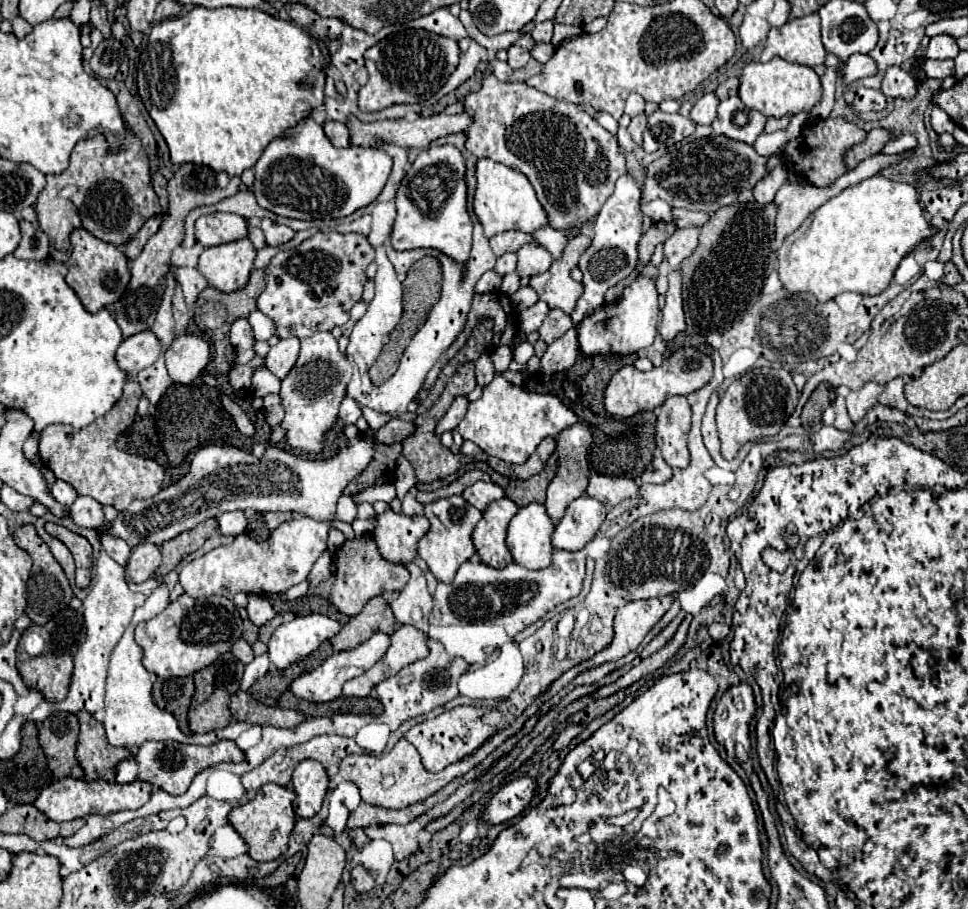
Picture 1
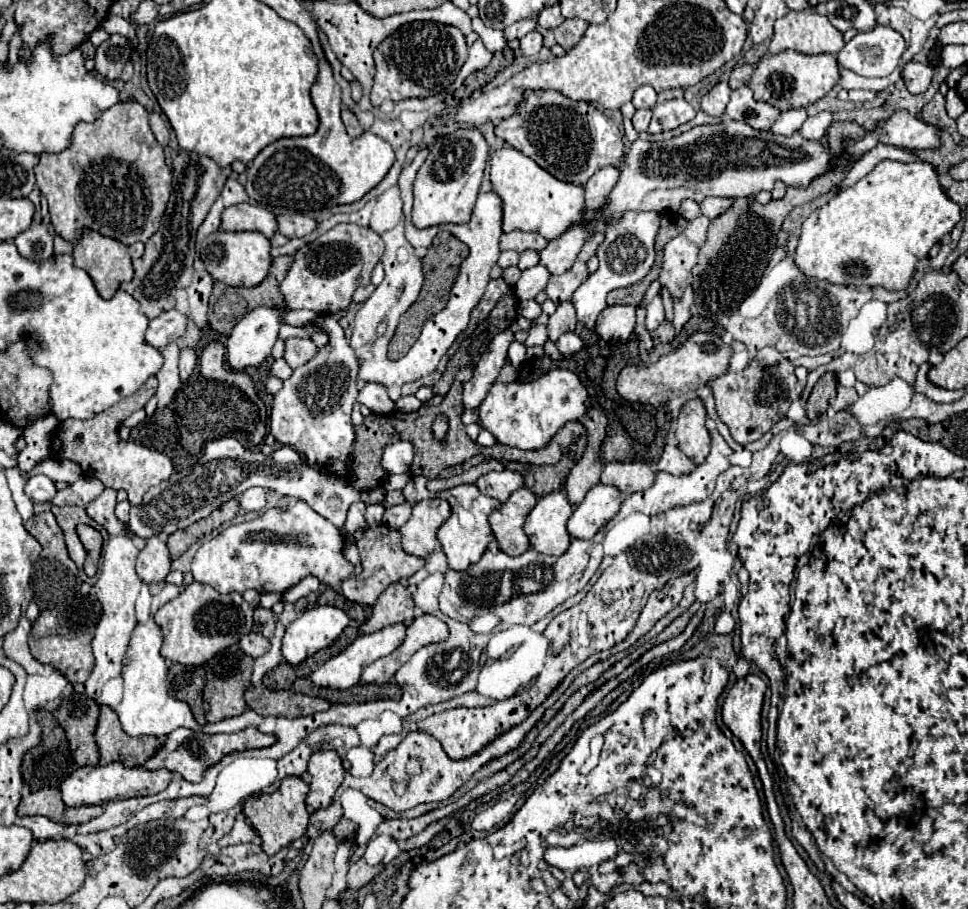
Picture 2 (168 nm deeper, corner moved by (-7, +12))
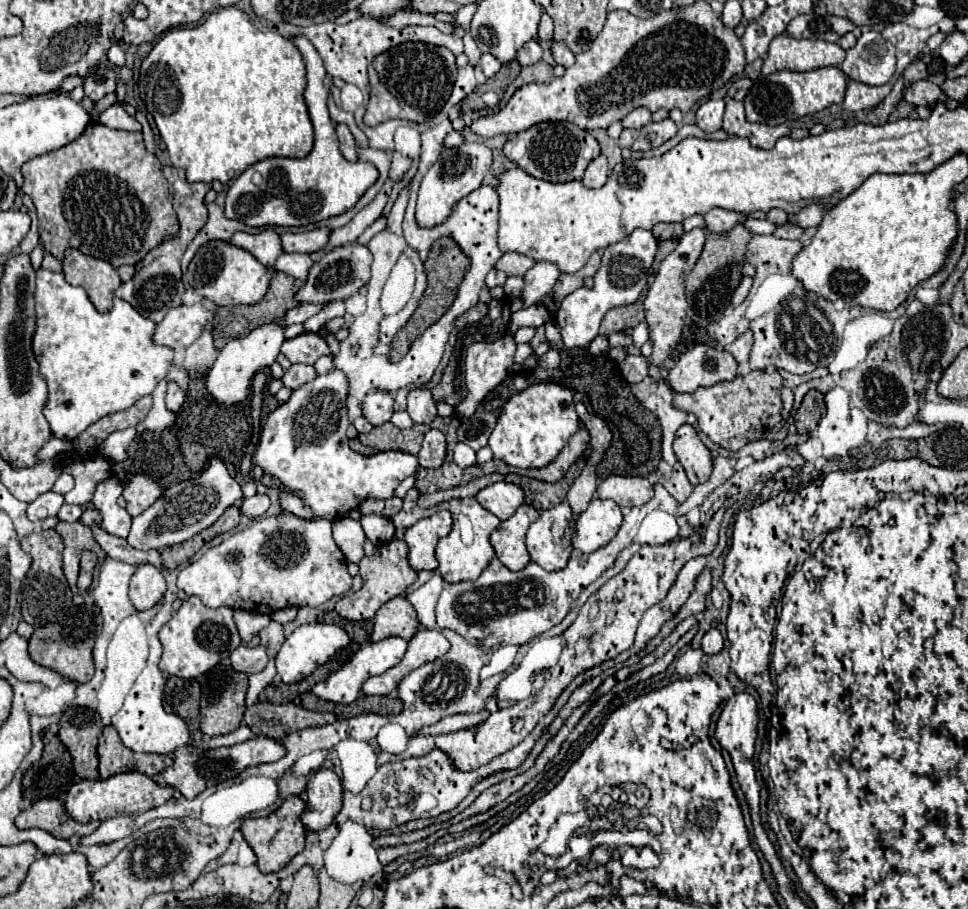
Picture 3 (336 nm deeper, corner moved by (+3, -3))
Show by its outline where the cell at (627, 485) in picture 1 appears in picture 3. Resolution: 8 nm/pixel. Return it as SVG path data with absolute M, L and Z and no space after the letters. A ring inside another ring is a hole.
M608 476L598 484L596 496L610 498L620 508L646 504L654 494L654 486L642 476Z

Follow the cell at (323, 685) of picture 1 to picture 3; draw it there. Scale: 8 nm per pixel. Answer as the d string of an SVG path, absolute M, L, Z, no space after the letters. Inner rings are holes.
M390 636L390 638L384 638L380 642L370 642L366 646L362 646L358 650L358 654L338 672L334 672L332 676L328 676L324 682L318 682L312 692L322 698L322 700L328 700L328 702L340 702L340 704L350 704L358 698L360 694L360 688L362 684L370 678L370 676L378 676L378 674L384 674L386 670L390 670L392 666L396 666L404 654L406 654L406 648L408 648L408 642L400 636Z

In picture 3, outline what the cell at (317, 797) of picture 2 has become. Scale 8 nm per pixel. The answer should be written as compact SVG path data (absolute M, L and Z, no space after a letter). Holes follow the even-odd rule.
M318 770L310 780L308 788L308 806L302 814L302 822L308 830L324 830L332 824L336 814L342 808L342 780L334 770Z

